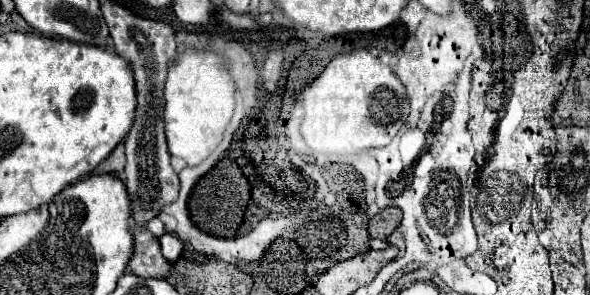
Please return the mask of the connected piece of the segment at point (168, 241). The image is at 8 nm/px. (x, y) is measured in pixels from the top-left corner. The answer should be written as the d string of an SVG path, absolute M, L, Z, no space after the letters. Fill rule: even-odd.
M164 233L162 237L160 237L160 247L162 247L162 253L164 253L164 257L168 259L168 261L176 261L178 257L180 257L180 253L182 253L182 241L176 237L176 235L172 235L172 233Z

